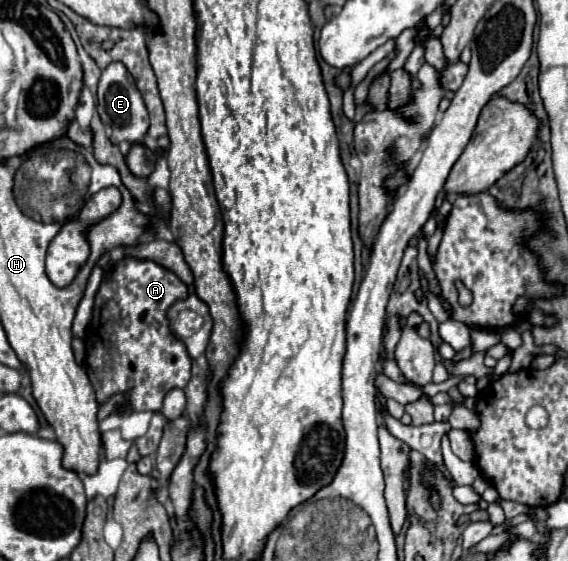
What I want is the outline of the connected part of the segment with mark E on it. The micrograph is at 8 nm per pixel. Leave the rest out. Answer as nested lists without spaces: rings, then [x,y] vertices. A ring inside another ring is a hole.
[[[109,63],[107,69],[101,75],[99,81],[99,91],[97,91],[97,111],[107,125],[109,137],[113,143],[129,141],[129,143],[143,143],[147,129],[149,129],[149,115],[145,109],[145,103],[141,99],[141,93],[137,91],[133,75],[129,75],[127,67],[123,63]]]

